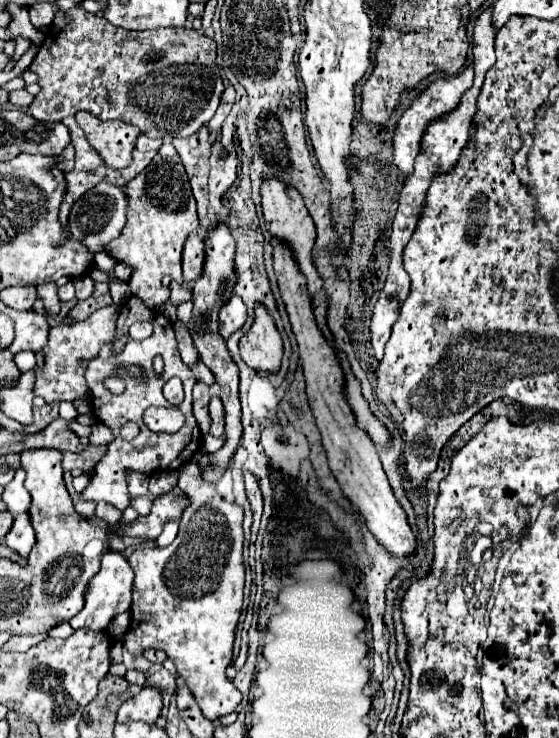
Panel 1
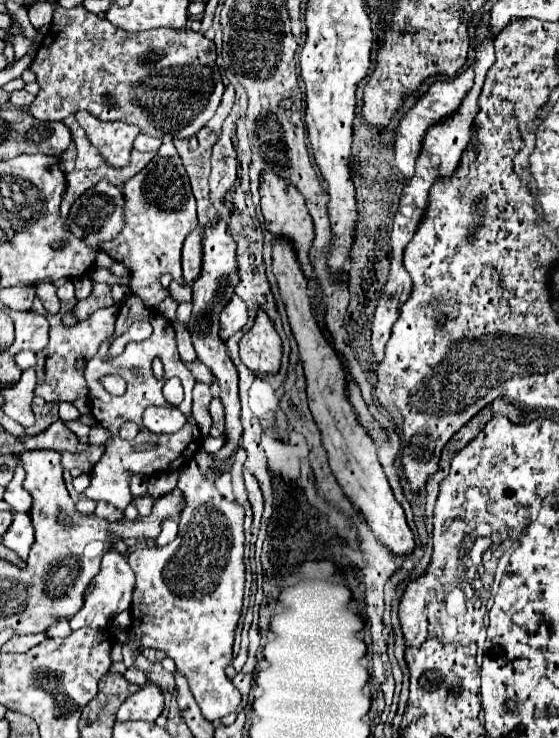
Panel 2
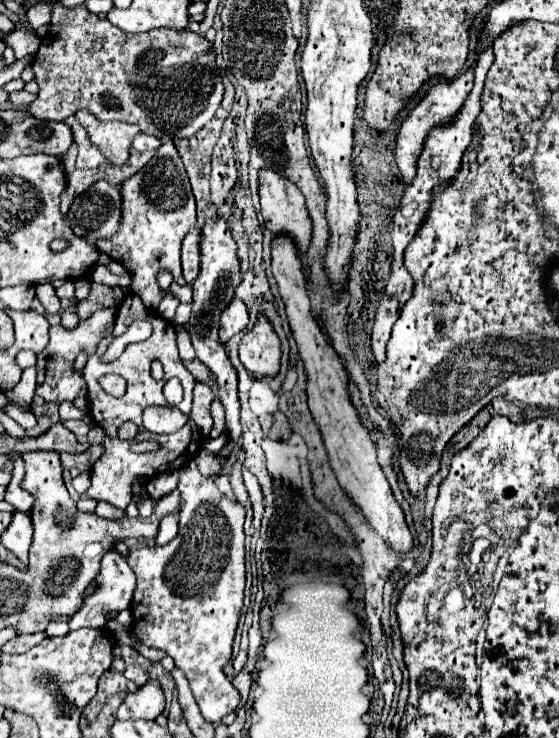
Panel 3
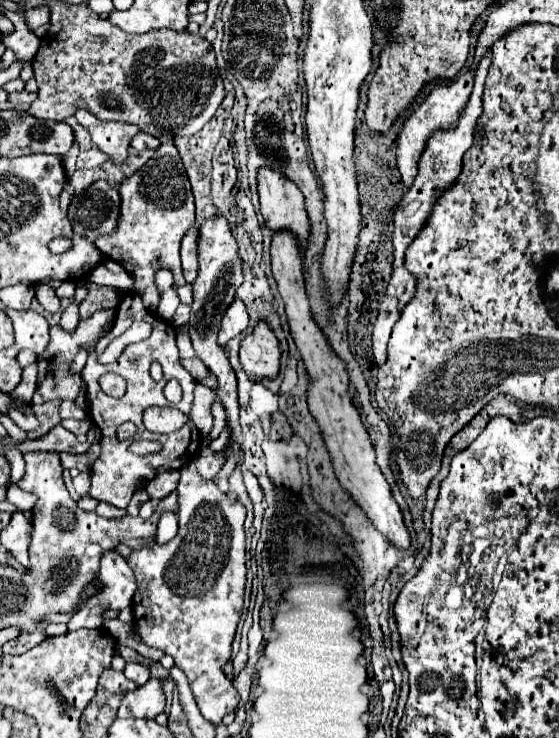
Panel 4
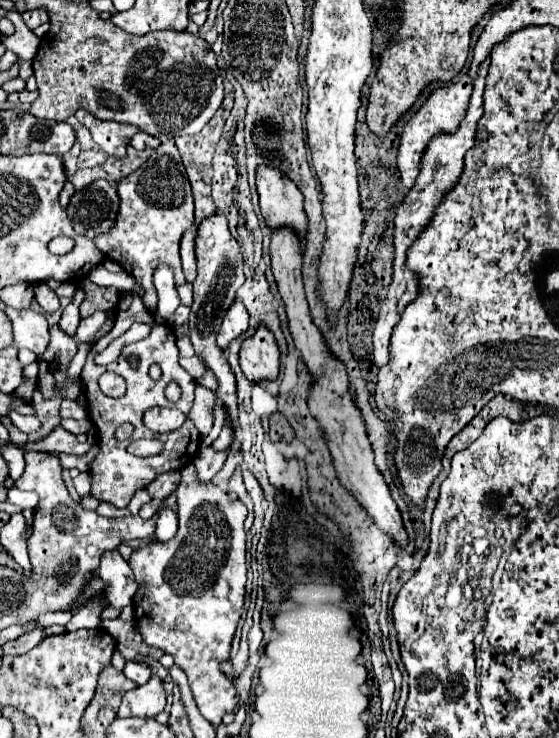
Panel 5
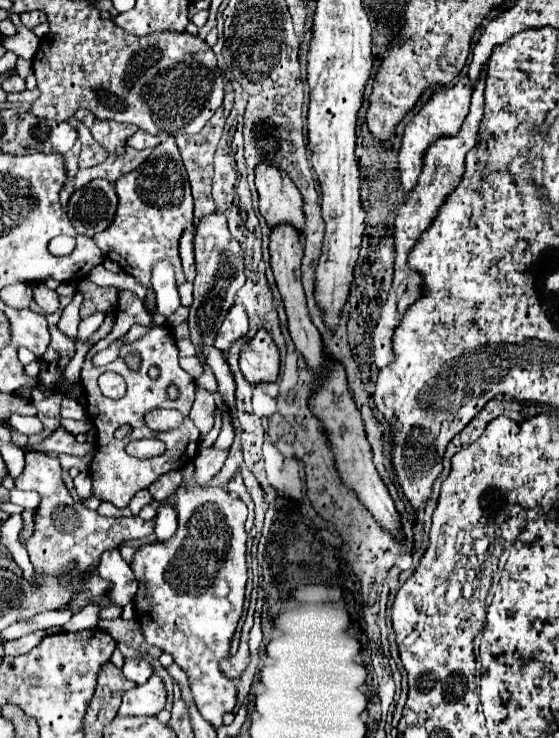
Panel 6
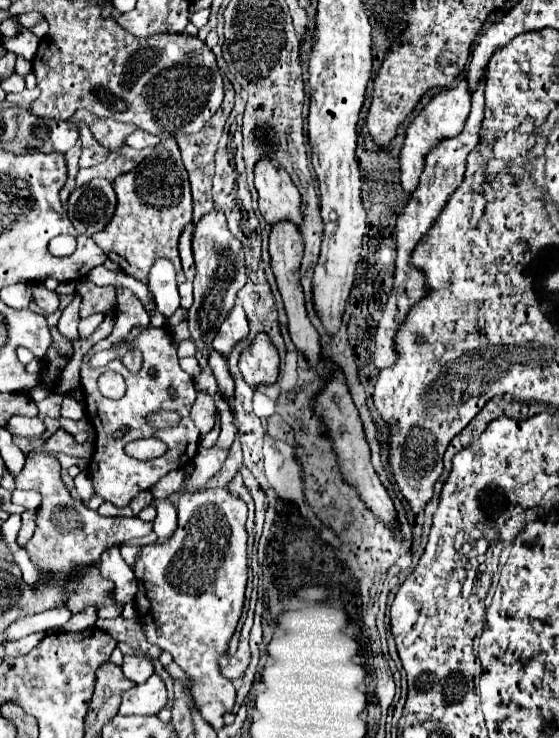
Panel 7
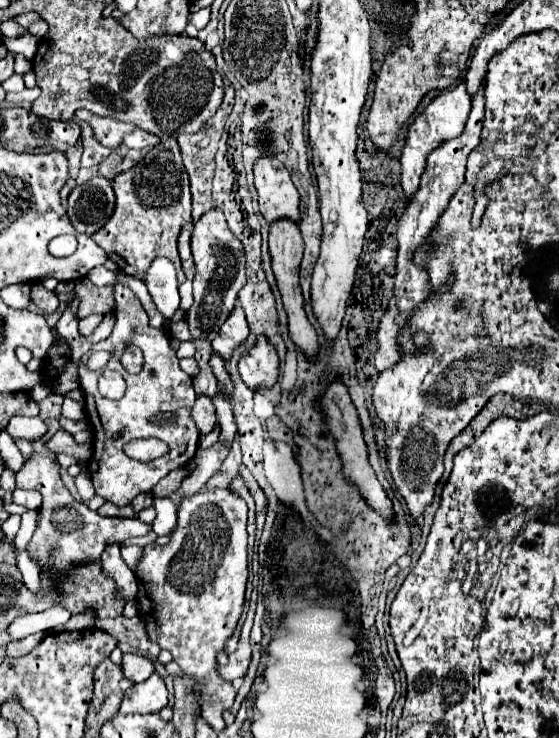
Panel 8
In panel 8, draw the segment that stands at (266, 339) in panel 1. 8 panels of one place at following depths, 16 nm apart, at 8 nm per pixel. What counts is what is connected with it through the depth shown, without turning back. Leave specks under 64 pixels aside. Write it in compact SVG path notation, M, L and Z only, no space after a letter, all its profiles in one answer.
M260 336L252 348L246 350L246 354L238 362L238 370L242 374L242 380L250 388L260 388L260 386L272 386L278 380L278 352Z

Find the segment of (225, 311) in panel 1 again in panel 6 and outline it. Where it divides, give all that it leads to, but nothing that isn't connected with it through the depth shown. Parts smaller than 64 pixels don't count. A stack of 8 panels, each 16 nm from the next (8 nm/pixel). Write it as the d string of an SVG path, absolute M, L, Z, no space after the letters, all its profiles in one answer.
M236 302L230 310L228 316L224 318L218 336L216 336L216 348L220 348L222 352L230 350L230 344L242 336L246 336L248 332L248 314L244 312L244 306L240 302Z

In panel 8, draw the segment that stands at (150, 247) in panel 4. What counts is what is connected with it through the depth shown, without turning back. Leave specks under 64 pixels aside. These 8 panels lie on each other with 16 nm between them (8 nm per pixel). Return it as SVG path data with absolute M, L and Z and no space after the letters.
M170 136L154 146L140 164L118 174L112 186L116 192L116 210L108 224L96 232L92 240L112 262L118 264L124 274L140 280L140 276L144 276L144 268L148 268L156 256L168 256L168 260L176 266L178 282L184 282L186 278L180 266L176 240L180 236L180 228L192 220L192 196L176 138Z

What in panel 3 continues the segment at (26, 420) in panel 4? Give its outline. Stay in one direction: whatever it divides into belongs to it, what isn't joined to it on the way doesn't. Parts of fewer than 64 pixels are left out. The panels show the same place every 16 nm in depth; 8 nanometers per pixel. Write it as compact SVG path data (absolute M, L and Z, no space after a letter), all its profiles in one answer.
M26 368L22 372L20 382L12 390L4 390L2 394L6 396L6 406L4 412L14 418L22 428L32 428L36 426L36 418L32 414L32 398L34 398L34 388L36 388L36 368Z

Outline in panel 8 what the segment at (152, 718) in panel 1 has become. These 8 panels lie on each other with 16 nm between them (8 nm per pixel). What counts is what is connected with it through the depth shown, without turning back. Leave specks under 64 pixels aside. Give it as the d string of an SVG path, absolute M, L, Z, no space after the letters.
M158 674L124 692L120 714L156 714L168 704L168 690Z

